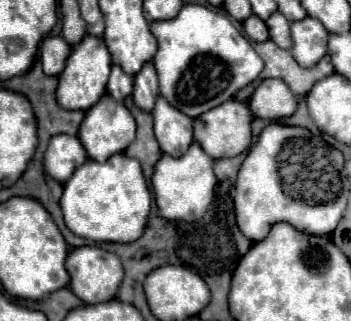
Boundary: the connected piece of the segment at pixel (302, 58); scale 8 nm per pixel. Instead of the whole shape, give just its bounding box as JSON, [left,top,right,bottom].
[290,17,328,67]

